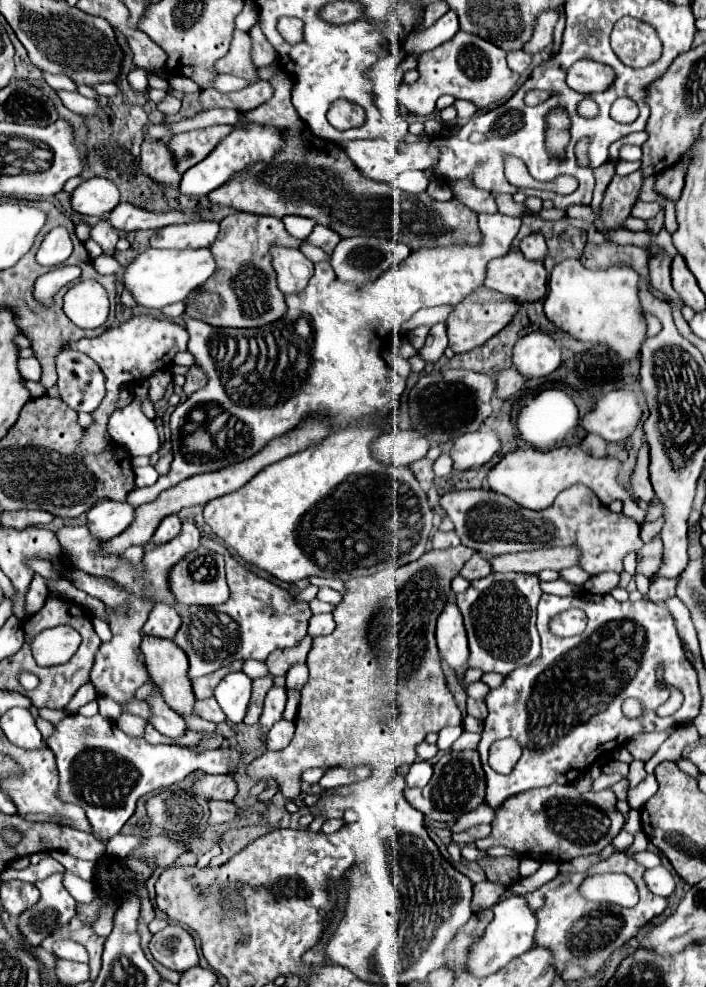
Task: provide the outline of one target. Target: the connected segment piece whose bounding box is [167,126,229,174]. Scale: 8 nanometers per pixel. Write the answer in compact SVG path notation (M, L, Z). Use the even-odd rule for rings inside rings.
M211 126L203 130L191 130L183 134L175 134L167 144L169 152L173 152L175 168L183 174L203 158L207 158L213 148L229 134L229 126Z

